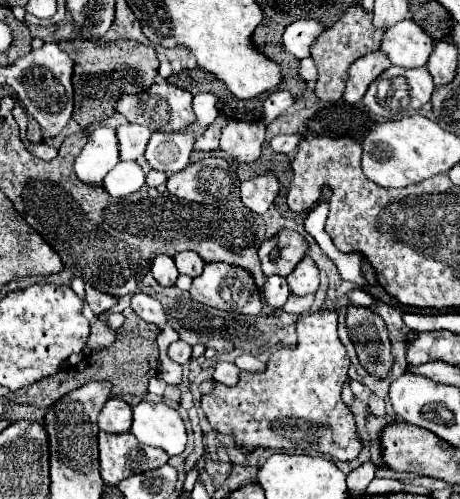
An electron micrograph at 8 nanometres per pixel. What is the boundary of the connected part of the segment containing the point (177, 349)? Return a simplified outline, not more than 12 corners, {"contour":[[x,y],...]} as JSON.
{"contour":[[184,341],[168,347],[168,357],[184,365],[192,357],[192,347]]}

